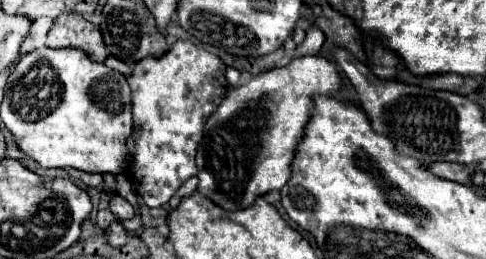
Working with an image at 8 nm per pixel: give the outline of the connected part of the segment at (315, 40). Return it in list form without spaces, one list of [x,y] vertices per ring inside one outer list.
[[[311,25],[311,27],[307,29],[307,37],[305,37],[305,41],[297,47],[295,57],[301,57],[303,53],[319,53],[323,41],[325,41],[323,31],[321,31],[317,25]]]

